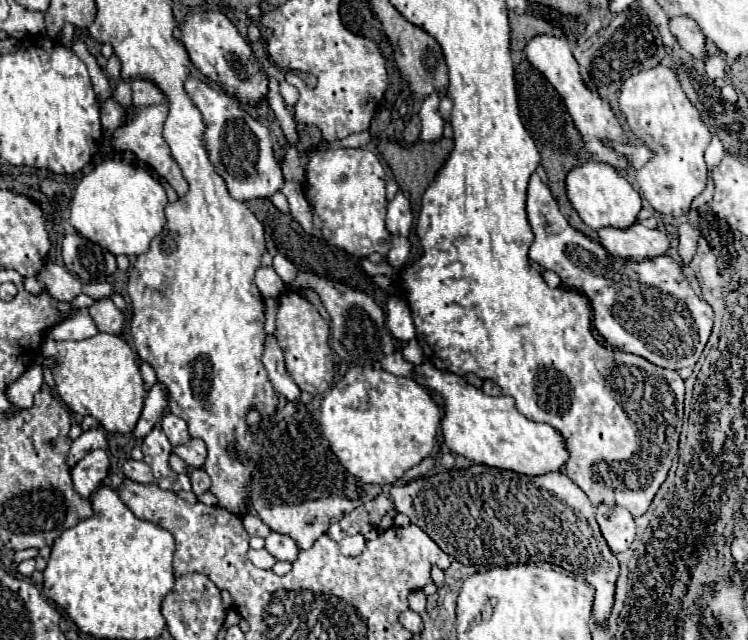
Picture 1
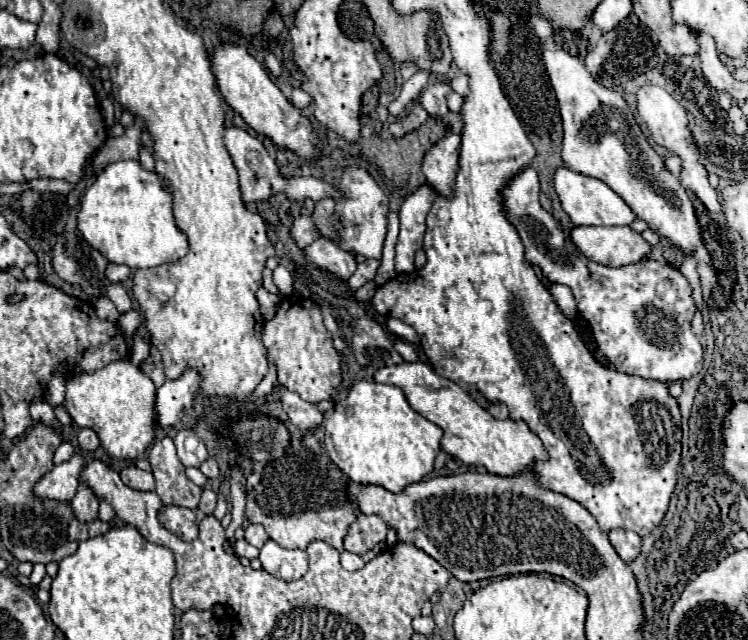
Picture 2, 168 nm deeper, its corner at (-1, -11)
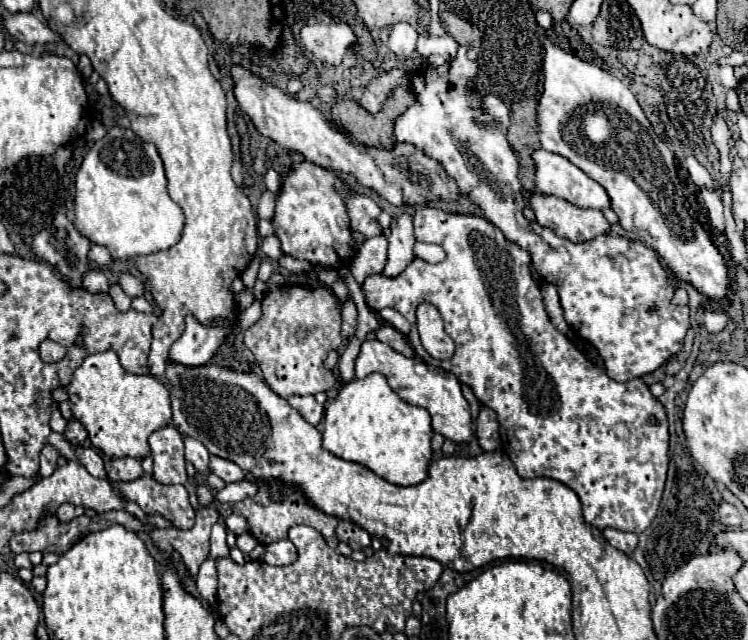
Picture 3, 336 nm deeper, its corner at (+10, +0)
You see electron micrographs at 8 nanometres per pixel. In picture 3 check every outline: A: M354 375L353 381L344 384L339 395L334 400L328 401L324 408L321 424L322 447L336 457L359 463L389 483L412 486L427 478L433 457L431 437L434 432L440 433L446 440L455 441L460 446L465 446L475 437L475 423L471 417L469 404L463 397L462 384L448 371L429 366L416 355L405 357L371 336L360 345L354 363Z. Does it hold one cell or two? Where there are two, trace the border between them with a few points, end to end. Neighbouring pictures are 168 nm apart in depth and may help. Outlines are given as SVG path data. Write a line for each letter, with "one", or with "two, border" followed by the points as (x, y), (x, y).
A: two, border (355, 378), (380, 372), (400, 398), (427, 411), (434, 431)

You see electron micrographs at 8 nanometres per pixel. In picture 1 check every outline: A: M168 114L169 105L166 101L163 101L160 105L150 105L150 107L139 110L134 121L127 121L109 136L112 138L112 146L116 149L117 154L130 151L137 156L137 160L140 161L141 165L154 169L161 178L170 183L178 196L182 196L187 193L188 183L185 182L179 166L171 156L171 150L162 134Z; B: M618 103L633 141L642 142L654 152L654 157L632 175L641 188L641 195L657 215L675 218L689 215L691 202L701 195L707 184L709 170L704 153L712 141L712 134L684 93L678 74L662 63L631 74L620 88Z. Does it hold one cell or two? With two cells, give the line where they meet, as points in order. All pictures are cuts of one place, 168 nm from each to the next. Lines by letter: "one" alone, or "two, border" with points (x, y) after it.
A: one
B: one

